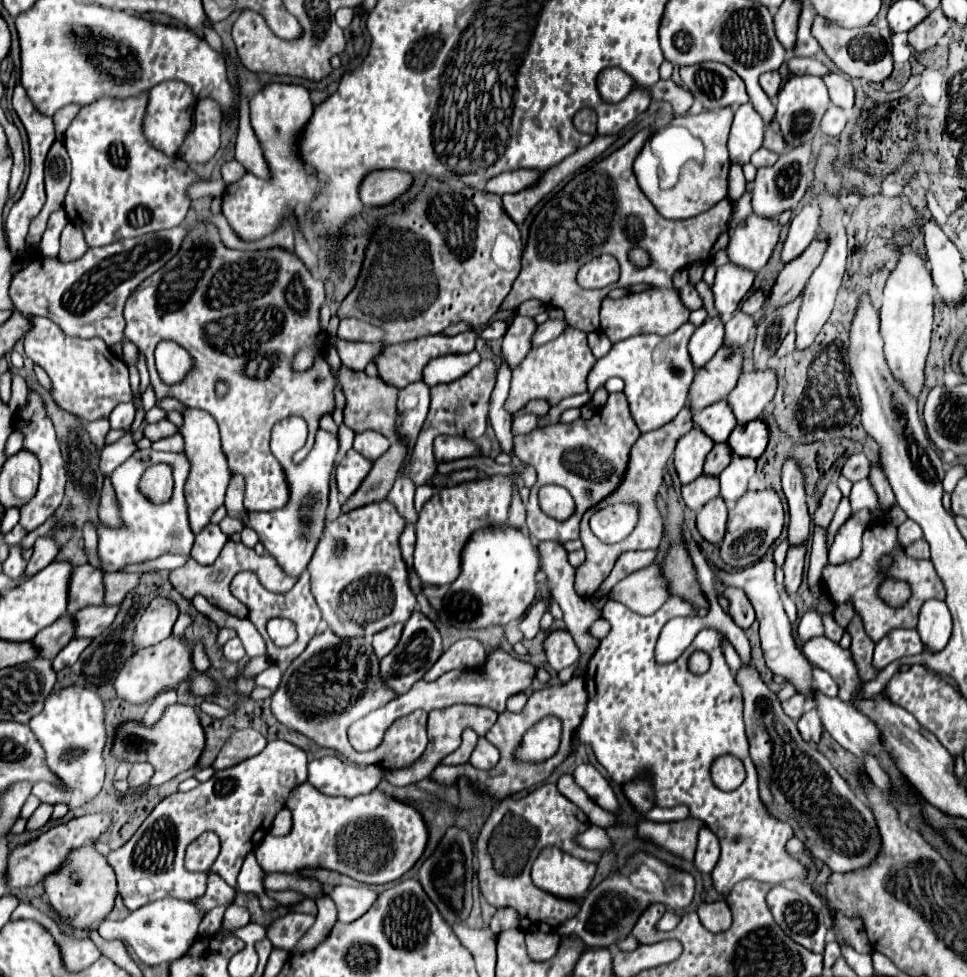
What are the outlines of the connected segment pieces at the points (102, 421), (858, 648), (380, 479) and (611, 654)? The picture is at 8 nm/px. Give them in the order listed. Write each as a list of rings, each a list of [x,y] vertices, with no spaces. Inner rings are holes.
[[[99,418],[87,424],[87,432],[91,436],[91,440],[97,444],[97,448],[105,446],[105,436],[109,432],[109,420],[107,418]]]
[[[855,614],[853,620],[849,622],[847,630],[849,630],[851,638],[853,638],[849,650],[851,650],[853,658],[855,658],[855,664],[859,666],[861,678],[863,678],[863,674],[865,674],[865,682],[867,682],[867,680],[871,680],[871,678],[877,676],[877,670],[873,670],[873,666],[871,666],[871,656],[873,656],[875,642],[869,640],[869,636],[865,634],[863,624],[861,624],[861,616],[857,616],[857,614]]]
[[[397,438],[397,442],[393,442],[389,446],[389,452],[385,452],[381,458],[375,460],[369,476],[363,480],[359,490],[349,500],[343,502],[341,508],[353,510],[353,508],[359,508],[359,506],[365,506],[371,502],[385,500],[385,496],[393,488],[393,480],[397,478],[397,472],[403,466],[405,456],[407,456],[405,440]]]
[[[663,538],[659,548],[657,562],[615,584],[611,598],[617,602],[607,600],[603,606],[603,618],[615,618],[615,624],[587,666],[585,686],[589,702],[579,726],[579,740],[581,744],[591,744],[599,764],[605,766],[613,782],[623,786],[639,776],[649,776],[655,806],[673,808],[685,804],[691,816],[697,816],[697,820],[719,838],[721,856],[711,878],[721,898],[727,898],[733,886],[745,878],[755,878],[771,886],[805,882],[809,868],[795,860],[785,848],[795,836],[793,828],[775,818],[759,796],[757,770],[745,744],[741,688],[721,654],[721,634],[713,628],[705,628],[675,662],[655,664],[653,660],[655,642],[663,624],[675,616],[689,616],[693,610],[689,602],[669,598],[657,568],[665,556],[667,538]],[[693,650],[703,650],[711,656],[709,672],[695,676],[687,670],[687,658]],[[725,754],[739,758],[747,772],[745,782],[733,792],[719,790],[711,780],[711,764]]]

